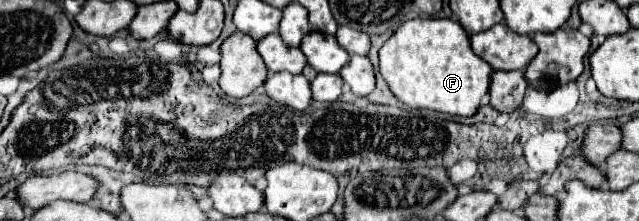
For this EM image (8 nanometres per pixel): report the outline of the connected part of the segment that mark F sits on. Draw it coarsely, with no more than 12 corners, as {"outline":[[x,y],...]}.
{"outline":[[452,19],[380,49],[408,107],[472,117],[494,69]]}

